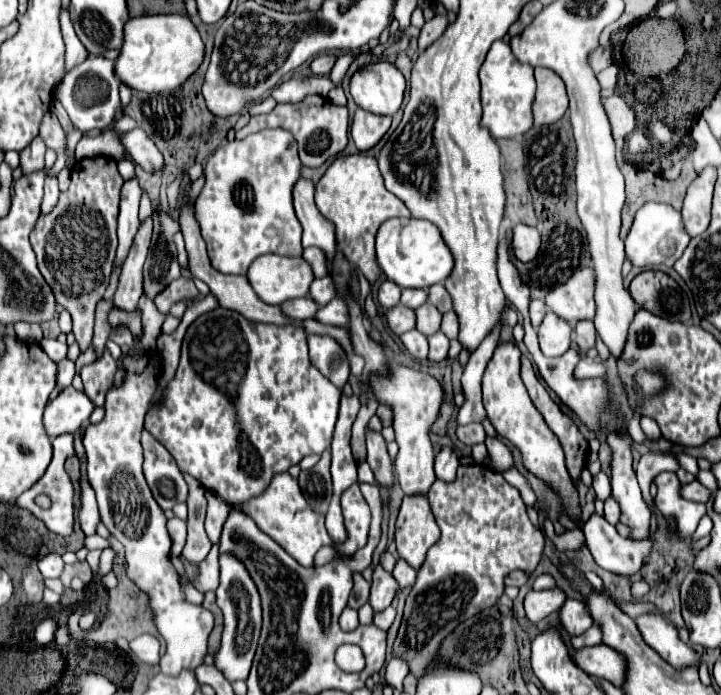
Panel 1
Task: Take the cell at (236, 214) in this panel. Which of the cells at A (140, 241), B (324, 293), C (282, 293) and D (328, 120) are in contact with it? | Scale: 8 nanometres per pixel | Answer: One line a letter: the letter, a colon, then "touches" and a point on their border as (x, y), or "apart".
A: apart
B: apart
C: touches (268, 254)
D: touches (279, 128)

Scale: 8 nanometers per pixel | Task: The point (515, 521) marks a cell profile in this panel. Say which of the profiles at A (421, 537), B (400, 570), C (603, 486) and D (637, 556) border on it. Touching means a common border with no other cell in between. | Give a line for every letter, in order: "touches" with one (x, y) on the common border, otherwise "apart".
A: touches (437, 526)
B: touches (415, 579)
C: apart
D: apart

